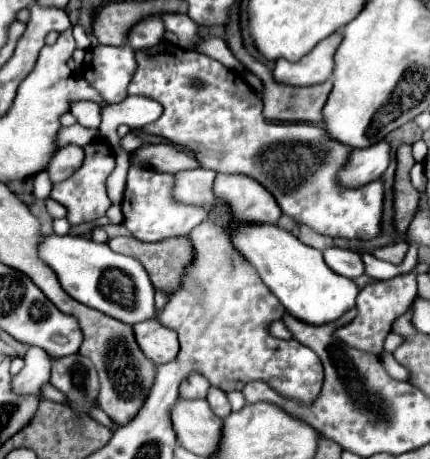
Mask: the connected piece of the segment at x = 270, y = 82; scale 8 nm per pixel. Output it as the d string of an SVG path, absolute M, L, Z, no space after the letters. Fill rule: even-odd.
M231 17L231 19L229 19L229 23L225 25L225 35L227 35L227 45L229 45L229 49L233 51L233 55L245 65L247 71L251 71L251 73L255 73L257 77L261 77L261 81L263 81L263 85L265 85L265 89L263 89L263 103L265 103L263 115L265 115L265 119L269 119L269 121L287 121L287 123L293 123L293 121L319 123L319 121L321 121L321 109L323 109L323 105L325 105L325 101L327 101L327 95L329 95L329 91L331 91L331 87L333 87L331 81L325 81L325 83L313 85L313 87L289 87L289 85L281 85L281 83L277 83L277 81L273 79L271 71L269 71L263 63L259 63L257 59L253 59L253 57L245 51L243 41L241 41L241 33L239 33L239 21L237 21L237 17Z

